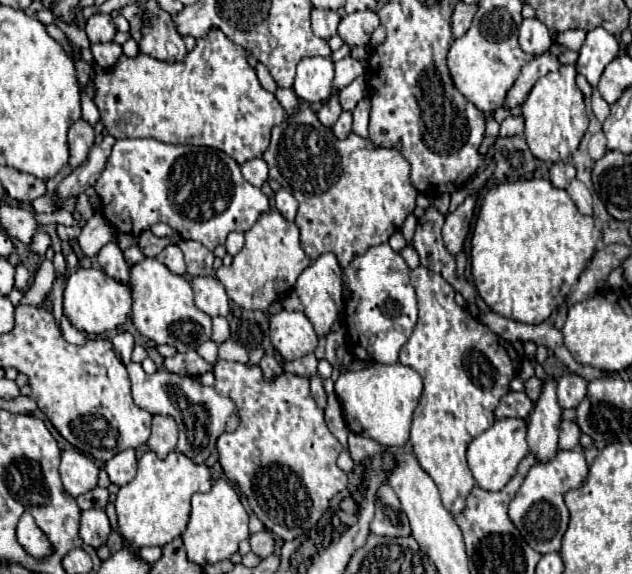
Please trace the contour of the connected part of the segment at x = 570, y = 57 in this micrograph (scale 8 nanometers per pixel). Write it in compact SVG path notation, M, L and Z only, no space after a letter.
M554 43L550 51L552 51L552 53L556 53L556 55L558 55L558 59L560 59L562 63L576 63L576 59L578 59L578 53L568 51L566 47L562 47L562 45L558 45L558 43Z

